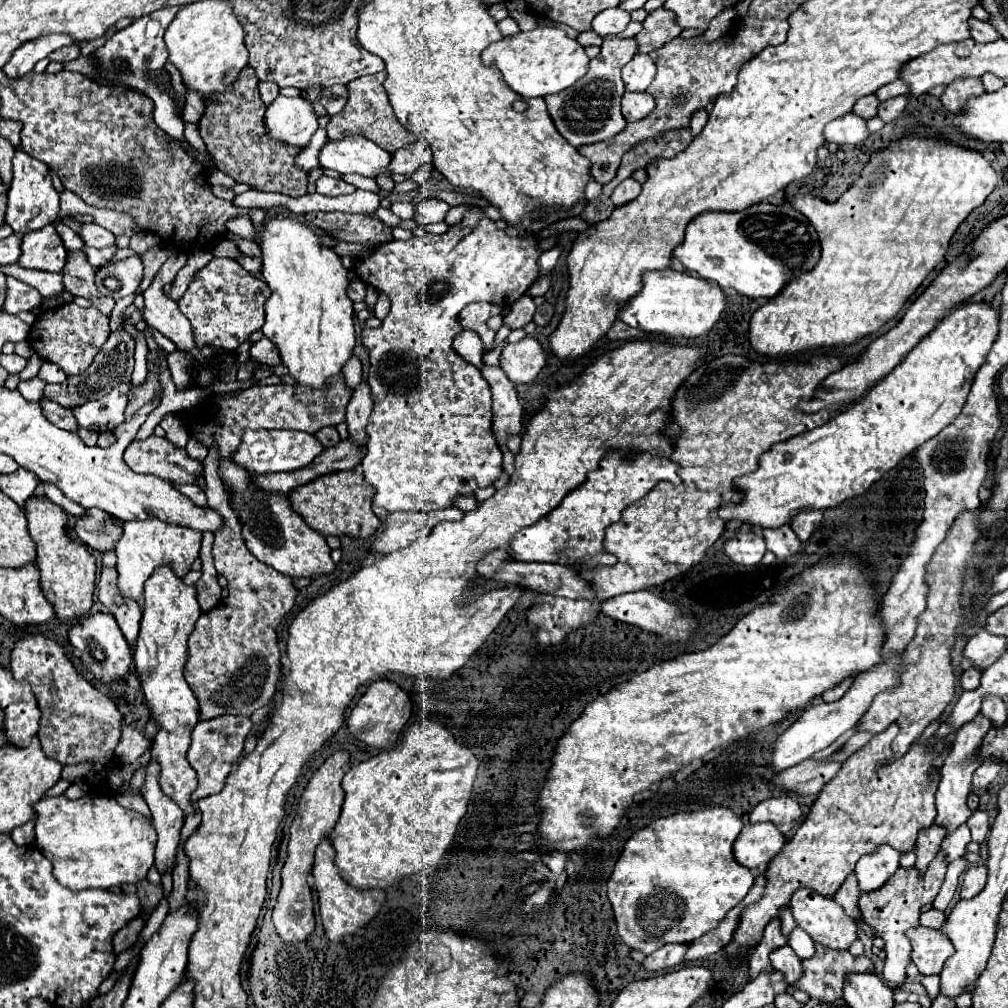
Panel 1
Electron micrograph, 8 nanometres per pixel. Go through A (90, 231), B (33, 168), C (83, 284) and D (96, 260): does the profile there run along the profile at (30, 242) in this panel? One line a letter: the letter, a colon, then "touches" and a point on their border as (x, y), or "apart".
A: apart
B: touches (38, 229)
C: touches (64, 261)
D: apart

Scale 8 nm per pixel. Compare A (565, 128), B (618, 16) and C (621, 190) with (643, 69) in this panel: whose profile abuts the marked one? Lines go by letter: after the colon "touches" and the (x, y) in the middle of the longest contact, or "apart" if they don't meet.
A: touches (621, 71)
B: apart
C: apart

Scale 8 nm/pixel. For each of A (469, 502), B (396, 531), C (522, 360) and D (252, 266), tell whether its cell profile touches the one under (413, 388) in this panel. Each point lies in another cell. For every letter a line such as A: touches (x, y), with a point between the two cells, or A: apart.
A: touches (460, 495)
B: touches (419, 511)
C: apart
D: apart

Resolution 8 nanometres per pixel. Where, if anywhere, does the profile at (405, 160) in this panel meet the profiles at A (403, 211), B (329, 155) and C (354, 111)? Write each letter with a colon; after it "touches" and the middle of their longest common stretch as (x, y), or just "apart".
A: apart
B: touches (389, 164)
C: touches (405, 146)

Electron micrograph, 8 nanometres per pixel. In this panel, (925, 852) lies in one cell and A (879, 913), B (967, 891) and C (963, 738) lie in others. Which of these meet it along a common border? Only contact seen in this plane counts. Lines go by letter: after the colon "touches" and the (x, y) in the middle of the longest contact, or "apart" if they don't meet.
A: touches (927, 868)
B: apart
C: touches (941, 826)

